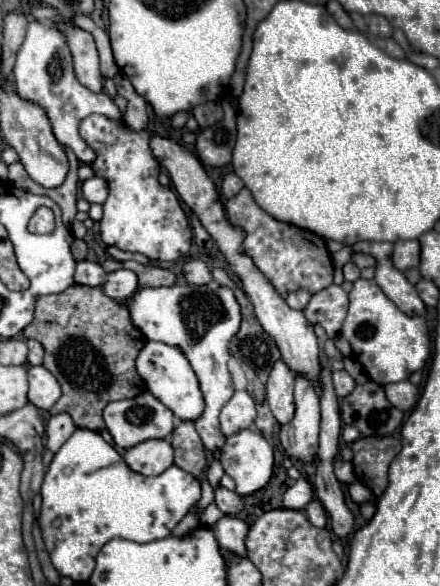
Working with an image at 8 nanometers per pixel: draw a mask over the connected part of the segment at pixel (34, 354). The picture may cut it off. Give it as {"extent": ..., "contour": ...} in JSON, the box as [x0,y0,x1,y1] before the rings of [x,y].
{"extent":[26,339,44,365],"contour":[[[28,339],[26,341],[28,343],[28,363],[30,365],[42,365],[42,359],[44,359],[44,347],[38,343],[38,341],[34,341],[34,339]]]}

